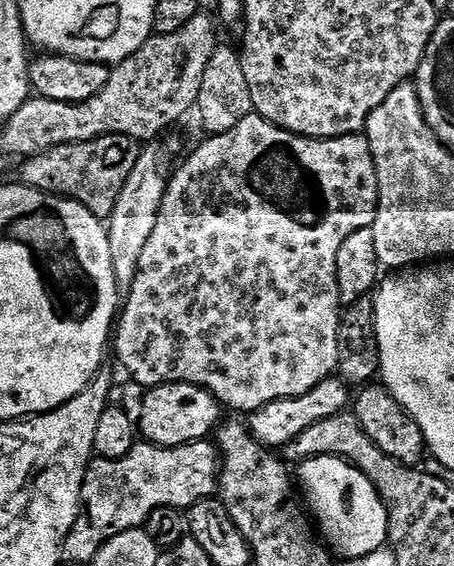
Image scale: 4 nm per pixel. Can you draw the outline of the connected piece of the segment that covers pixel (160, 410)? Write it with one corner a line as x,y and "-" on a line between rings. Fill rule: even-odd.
168,382
165,386
154,386
147,391
144,403
138,413
138,430
143,441
153,442
155,446
185,446
191,442
205,441
221,425
222,407
216,397
200,386
185,382

